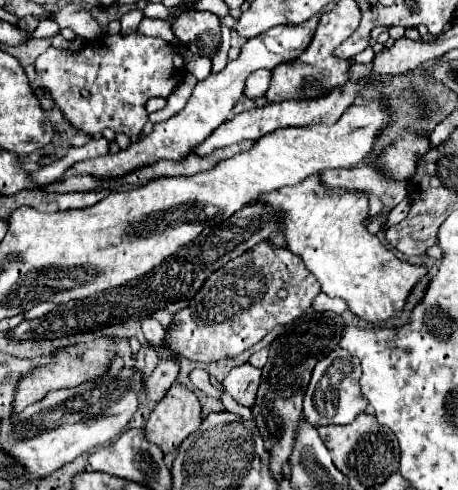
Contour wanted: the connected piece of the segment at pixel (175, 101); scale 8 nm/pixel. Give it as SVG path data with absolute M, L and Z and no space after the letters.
M188 73L188 75L184 75L184 77L182 77L182 81L180 81L180 85L170 93L166 107L164 107L162 111L150 113L150 123L164 121L164 119L168 119L172 113L180 111L180 109L184 107L184 103L190 99L190 93L192 93L192 89L194 89L196 81L198 81L198 79L196 79L194 75L190 75L190 73Z

